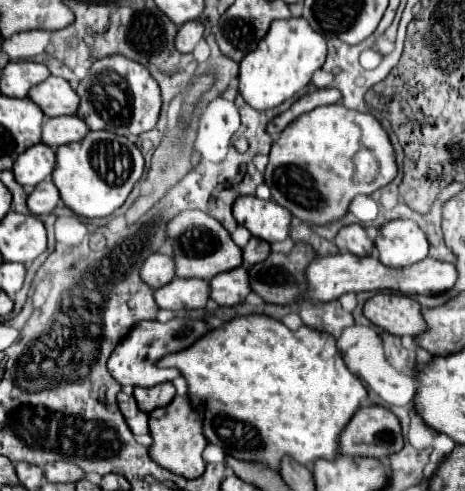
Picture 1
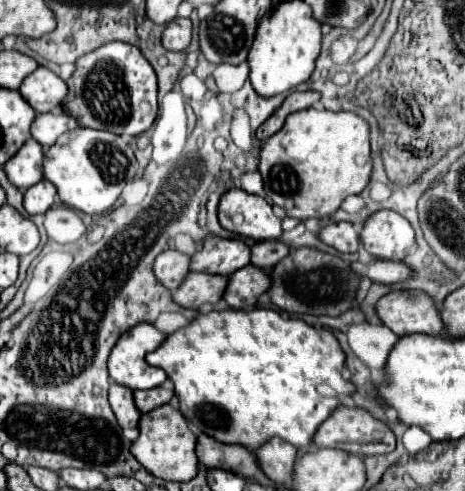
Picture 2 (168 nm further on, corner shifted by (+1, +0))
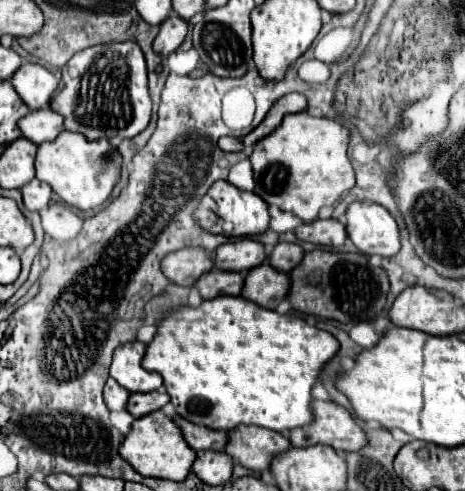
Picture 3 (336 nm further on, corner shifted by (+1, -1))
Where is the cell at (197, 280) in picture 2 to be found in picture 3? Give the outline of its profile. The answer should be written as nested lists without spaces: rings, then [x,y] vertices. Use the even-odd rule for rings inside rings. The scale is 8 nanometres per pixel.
[[[213,268],[195,282],[195,288],[199,290],[203,300],[213,300],[217,296],[239,296],[241,280],[243,274],[217,272],[217,268]]]

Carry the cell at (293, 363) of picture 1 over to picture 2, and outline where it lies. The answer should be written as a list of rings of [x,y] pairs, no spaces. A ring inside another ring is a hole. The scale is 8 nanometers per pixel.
[[[213,309],[209,313],[199,313],[189,325],[177,329],[175,333],[167,335],[167,341],[161,343],[161,347],[157,347],[157,351],[149,353],[147,357],[147,363],[153,365],[153,367],[161,367],[167,377],[173,381],[175,385],[175,395],[179,397],[179,411],[183,413],[185,419],[189,419],[195,427],[199,427],[203,433],[211,435],[213,439],[217,441],[223,441],[223,443],[239,443],[239,445],[245,445],[247,449],[257,449],[259,445],[263,445],[265,441],[269,441],[271,437],[281,437],[283,441],[289,441],[291,445],[295,447],[305,447],[311,443],[317,427],[331,415],[331,411],[335,407],[339,407],[339,401],[335,395],[351,395],[355,391],[353,383],[351,381],[345,381],[339,373],[339,369],[343,367],[345,363],[345,353],[343,349],[339,347],[339,341],[335,339],[335,335],[329,331],[329,329],[315,329],[311,325],[307,325],[305,321],[301,319],[285,319],[281,317],[281,313],[273,311],[273,309],[251,309],[251,311],[239,311],[239,309]]]

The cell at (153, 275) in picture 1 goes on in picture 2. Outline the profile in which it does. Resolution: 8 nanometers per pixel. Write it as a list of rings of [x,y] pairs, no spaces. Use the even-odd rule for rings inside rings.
[[[167,249],[155,259],[153,273],[167,289],[175,291],[189,273],[189,255],[175,249]]]

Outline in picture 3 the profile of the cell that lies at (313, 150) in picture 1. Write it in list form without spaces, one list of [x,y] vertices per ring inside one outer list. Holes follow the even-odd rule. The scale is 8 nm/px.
[[[297,112],[285,116],[285,120],[277,126],[277,132],[271,132],[265,140],[259,140],[253,146],[249,156],[255,172],[255,194],[259,194],[267,204],[273,204],[285,212],[295,214],[303,222],[317,220],[317,214],[323,206],[335,206],[337,198],[355,188],[355,170],[351,158],[347,154],[351,140],[349,128],[331,118],[317,118],[309,112]]]

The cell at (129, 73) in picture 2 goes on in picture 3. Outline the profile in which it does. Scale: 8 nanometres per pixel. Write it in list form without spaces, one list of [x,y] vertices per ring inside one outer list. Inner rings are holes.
[[[109,42],[101,46],[91,46],[79,54],[75,54],[63,66],[63,78],[59,82],[59,90],[53,94],[51,110],[59,112],[65,118],[65,128],[73,132],[81,132],[87,138],[133,138],[143,132],[151,120],[151,96],[147,90],[147,66],[145,56],[135,42]]]

